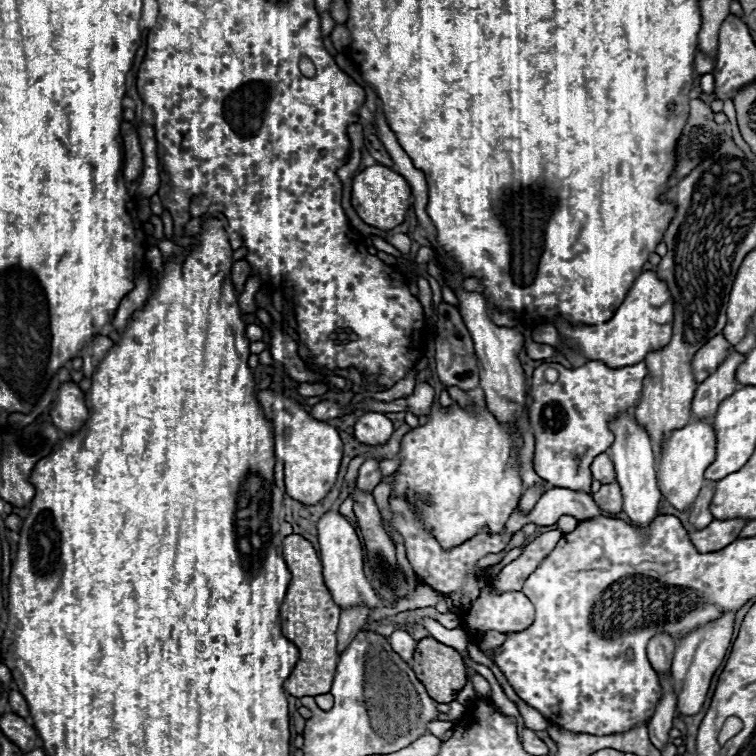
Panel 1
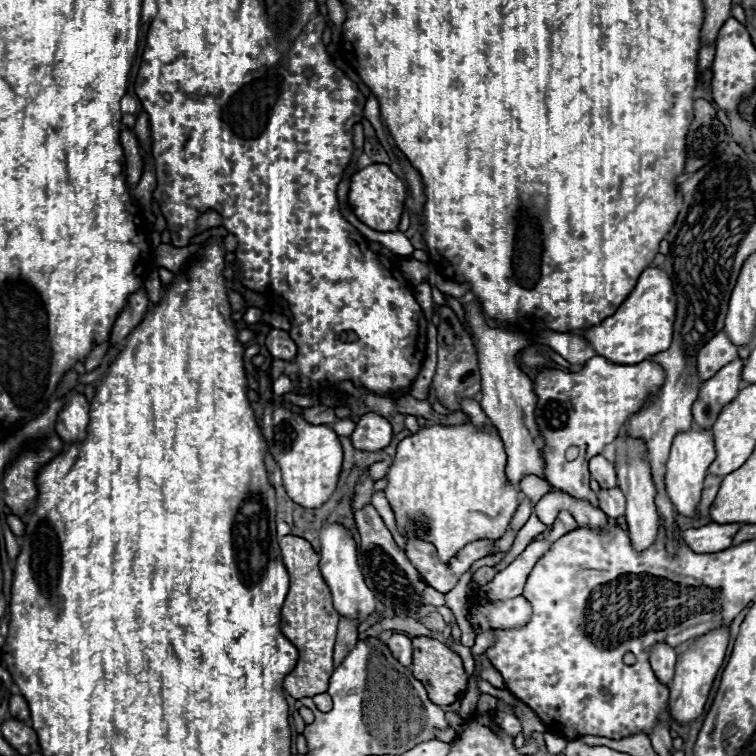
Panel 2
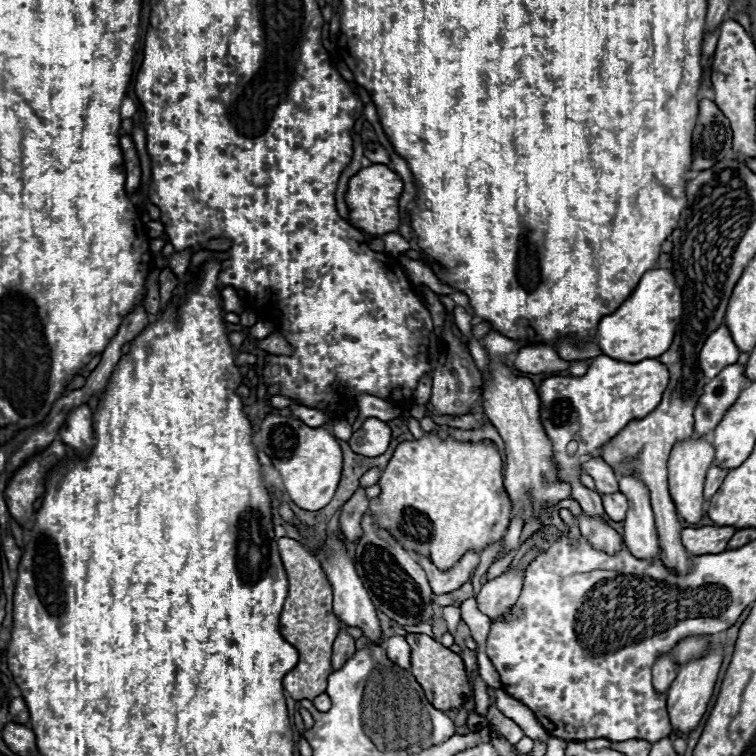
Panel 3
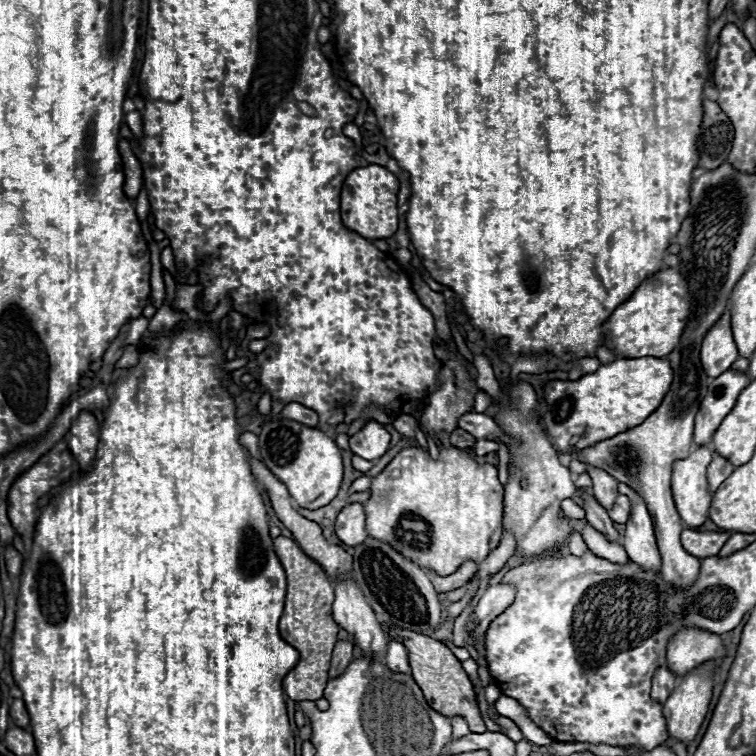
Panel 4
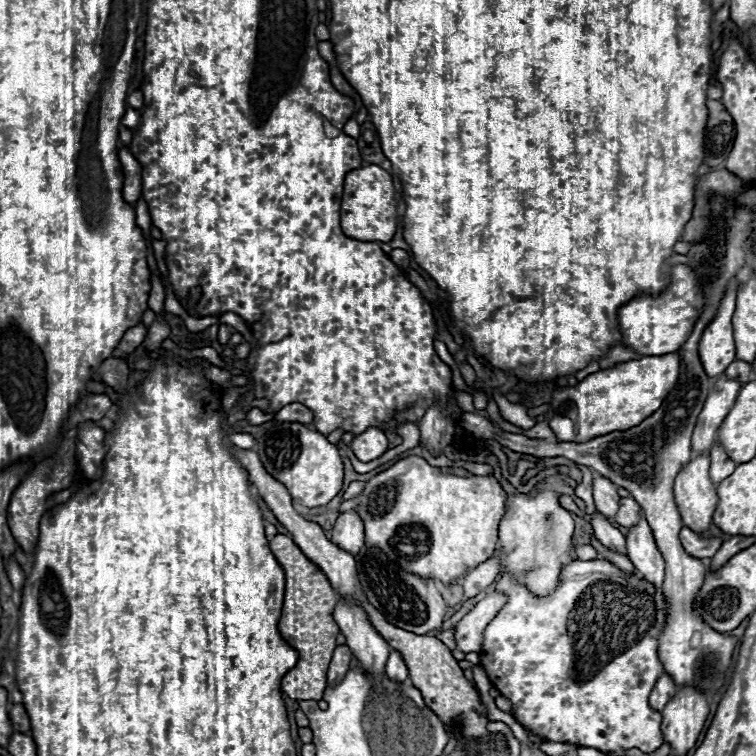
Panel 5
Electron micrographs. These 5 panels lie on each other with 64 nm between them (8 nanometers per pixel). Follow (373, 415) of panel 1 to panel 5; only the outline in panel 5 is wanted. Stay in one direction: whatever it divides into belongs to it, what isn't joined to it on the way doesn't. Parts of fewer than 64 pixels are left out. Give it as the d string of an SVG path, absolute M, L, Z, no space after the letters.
M368 428L366 432L354 436L352 440L352 450L358 460L362 462L372 462L380 458L388 450L388 438L380 428Z

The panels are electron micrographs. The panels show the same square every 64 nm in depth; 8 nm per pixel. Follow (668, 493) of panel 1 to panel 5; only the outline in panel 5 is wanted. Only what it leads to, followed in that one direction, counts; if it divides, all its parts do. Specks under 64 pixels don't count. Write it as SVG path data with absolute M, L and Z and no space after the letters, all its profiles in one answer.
M696 454L688 464L680 468L674 482L674 496L684 526L692 528L696 534L706 534L712 524L712 512L718 502L716 486L708 476L710 454Z

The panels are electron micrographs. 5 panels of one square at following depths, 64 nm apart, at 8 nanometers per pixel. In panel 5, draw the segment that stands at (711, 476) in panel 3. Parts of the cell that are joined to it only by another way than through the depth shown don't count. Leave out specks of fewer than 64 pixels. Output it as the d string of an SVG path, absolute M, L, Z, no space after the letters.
M714 444L710 450L710 478L714 484L720 484L724 478L728 478L734 472L736 464L724 454L724 450Z

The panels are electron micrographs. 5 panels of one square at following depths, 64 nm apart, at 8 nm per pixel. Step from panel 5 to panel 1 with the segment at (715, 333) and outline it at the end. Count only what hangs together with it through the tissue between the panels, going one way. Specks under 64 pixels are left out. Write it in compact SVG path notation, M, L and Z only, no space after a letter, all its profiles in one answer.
M722 334L710 338L696 354L692 360L692 372L694 372L694 380L702 382L706 380L722 360L726 360L726 356L730 354L730 350L734 350L734 346L730 342L726 342L726 338Z

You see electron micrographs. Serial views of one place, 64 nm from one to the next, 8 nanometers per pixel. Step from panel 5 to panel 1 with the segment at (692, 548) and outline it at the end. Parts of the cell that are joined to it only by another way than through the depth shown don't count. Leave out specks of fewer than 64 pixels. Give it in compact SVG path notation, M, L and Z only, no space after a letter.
M746 518L712 520L708 528L690 532L690 540L700 552L716 552L716 550L722 550L728 544L732 544L740 536L746 522L748 522Z

